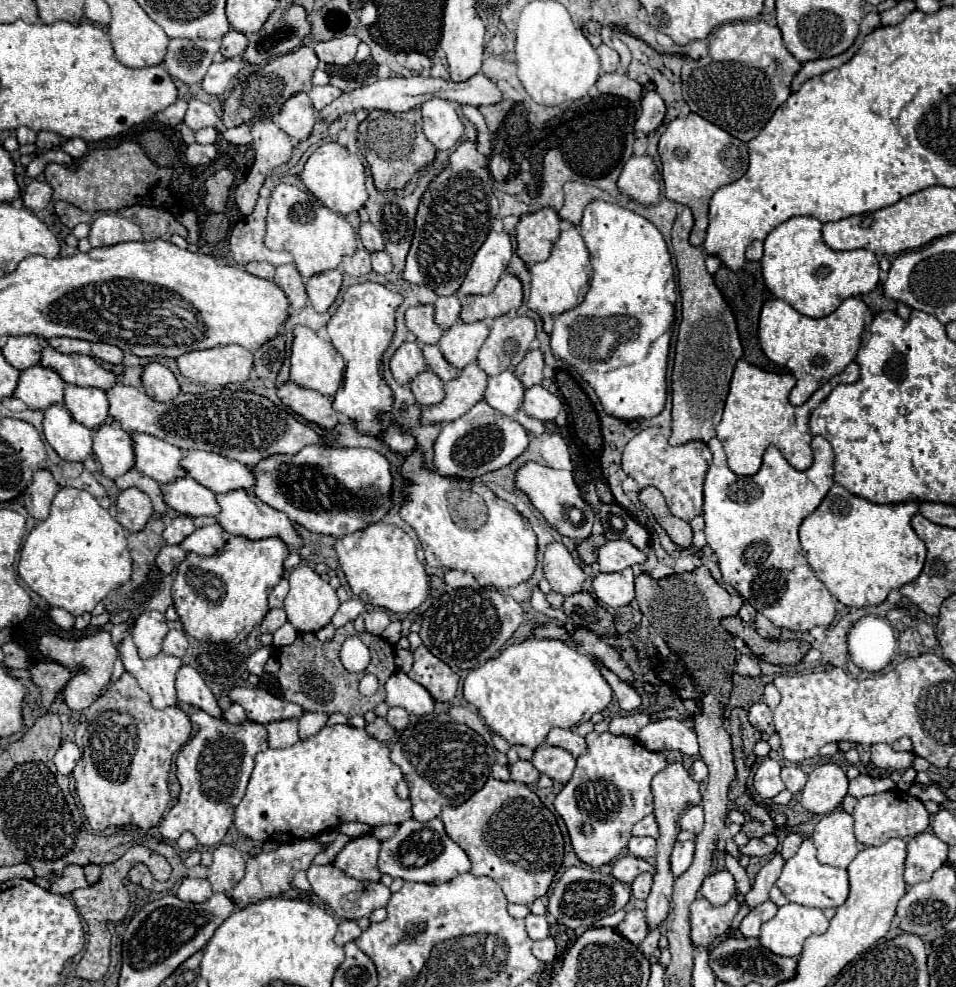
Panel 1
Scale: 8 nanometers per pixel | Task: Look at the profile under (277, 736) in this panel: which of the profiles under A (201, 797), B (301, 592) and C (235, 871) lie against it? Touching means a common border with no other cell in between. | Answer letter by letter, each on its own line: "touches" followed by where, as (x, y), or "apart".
A: touches (267, 736)
B: apart
C: apart

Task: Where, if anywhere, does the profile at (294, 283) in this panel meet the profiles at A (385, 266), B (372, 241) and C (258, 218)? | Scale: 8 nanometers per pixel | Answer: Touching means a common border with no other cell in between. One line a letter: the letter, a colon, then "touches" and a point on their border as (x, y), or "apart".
A: apart
B: apart
C: touches (284, 263)

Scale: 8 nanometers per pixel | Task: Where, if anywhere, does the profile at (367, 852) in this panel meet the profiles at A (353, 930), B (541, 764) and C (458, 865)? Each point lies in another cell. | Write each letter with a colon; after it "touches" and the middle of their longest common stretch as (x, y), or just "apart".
A: apart
B: apart
C: touches (376, 860)

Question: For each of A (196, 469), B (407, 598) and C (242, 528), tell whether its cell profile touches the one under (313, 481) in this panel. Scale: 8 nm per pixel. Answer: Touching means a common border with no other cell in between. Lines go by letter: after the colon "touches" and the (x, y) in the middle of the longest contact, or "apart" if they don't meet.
A: touches (253, 477)
B: touches (360, 529)
C: touches (271, 506)

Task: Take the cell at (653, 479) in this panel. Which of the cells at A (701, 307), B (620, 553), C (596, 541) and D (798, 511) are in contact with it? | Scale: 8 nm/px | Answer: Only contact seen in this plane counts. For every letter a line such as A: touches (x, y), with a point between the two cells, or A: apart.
A: touches (687, 442)
B: apart
C: apart
D: touches (705, 476)

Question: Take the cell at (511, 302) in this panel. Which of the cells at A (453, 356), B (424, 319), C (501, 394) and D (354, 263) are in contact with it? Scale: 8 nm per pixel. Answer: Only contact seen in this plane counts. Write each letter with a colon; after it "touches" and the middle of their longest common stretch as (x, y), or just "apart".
A: touches (474, 321)
B: apart
C: apart
D: apart

